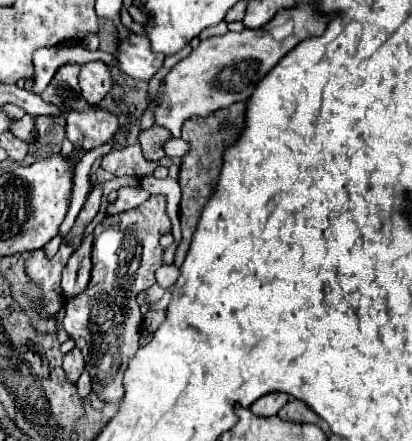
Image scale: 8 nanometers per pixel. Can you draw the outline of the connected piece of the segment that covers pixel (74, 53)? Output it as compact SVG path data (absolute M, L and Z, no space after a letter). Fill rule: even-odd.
M68 46L40 48L40 50L36 50L36 56L32 60L34 60L34 78L32 78L32 86L30 86L32 94L42 94L62 64L70 64L70 62L86 64L90 60L102 60L106 64L116 66L114 54L106 54L100 50L90 52L82 46L76 46L76 48L68 48Z

